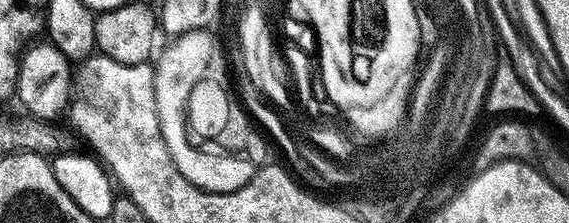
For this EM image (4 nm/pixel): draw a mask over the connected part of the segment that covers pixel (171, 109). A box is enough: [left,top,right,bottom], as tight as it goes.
[154,28,267,194]

